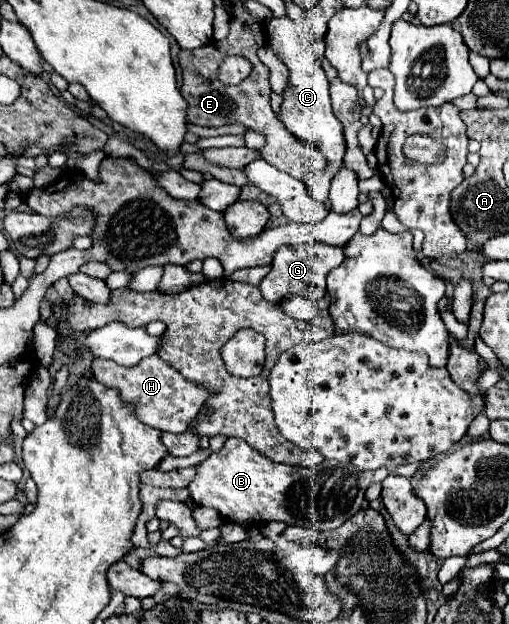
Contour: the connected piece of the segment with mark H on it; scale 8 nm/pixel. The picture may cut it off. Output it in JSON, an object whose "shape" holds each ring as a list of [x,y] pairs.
{"shape":[[[156,355],[146,357],[144,361],[140,361],[140,365],[134,367],[120,367],[114,361],[94,359],[92,371],[102,385],[110,389],[118,389],[120,399],[124,399],[124,403],[128,403],[134,409],[136,417],[142,423],[152,425],[160,431],[184,433],[188,429],[188,423],[200,411],[200,407],[208,397],[208,391],[204,387],[186,381],[180,373],[176,373],[176,369],[166,365]]]}

